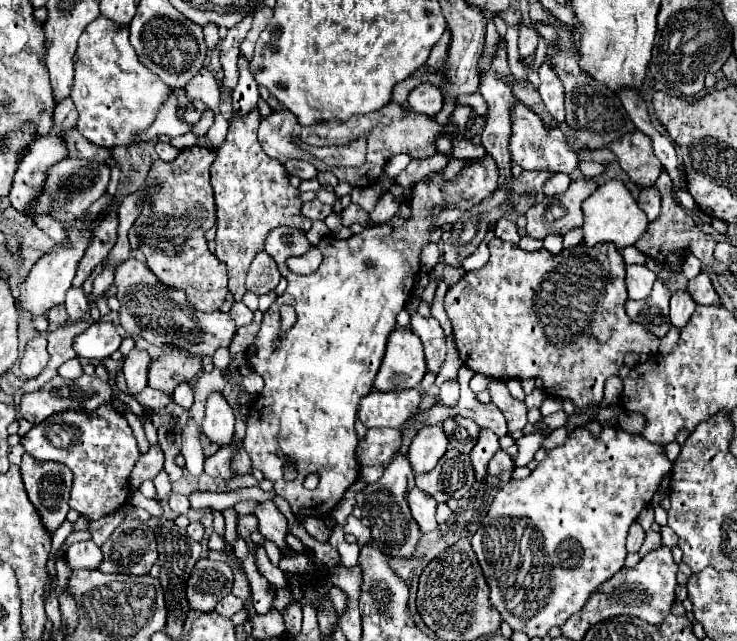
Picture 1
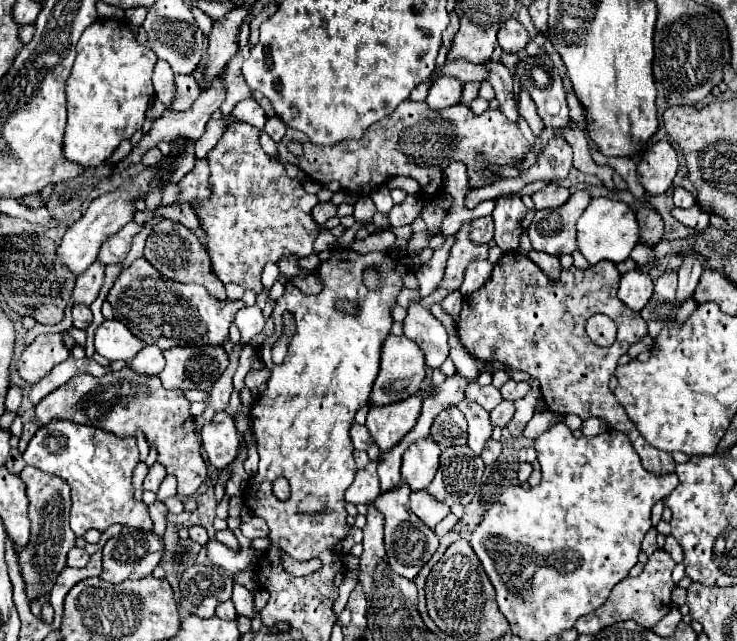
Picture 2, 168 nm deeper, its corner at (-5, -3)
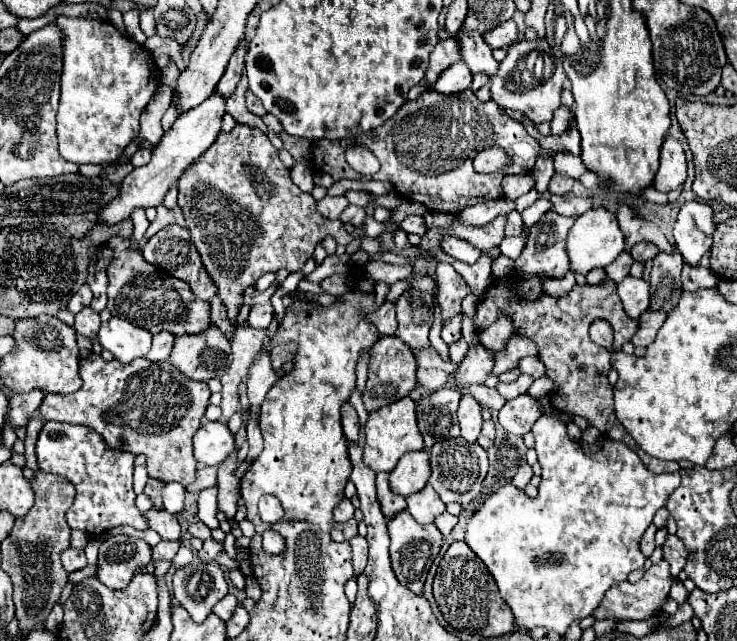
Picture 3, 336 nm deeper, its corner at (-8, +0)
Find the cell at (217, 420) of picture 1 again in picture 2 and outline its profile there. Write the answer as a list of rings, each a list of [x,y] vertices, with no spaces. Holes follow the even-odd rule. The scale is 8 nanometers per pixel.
[[[227,411],[215,413],[213,421],[201,429],[201,441],[205,461],[219,471],[225,469],[239,451],[239,435],[233,417]]]

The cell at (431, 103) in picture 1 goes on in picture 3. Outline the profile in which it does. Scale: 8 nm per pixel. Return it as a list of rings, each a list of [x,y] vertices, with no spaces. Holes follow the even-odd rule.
[[[458,60],[440,74],[438,82],[434,84],[434,90],[440,94],[456,94],[456,92],[466,90],[470,82],[472,82],[470,68],[462,60]]]

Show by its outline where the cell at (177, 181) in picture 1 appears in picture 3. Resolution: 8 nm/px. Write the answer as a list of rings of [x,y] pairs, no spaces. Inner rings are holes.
[[[168,226],[168,228],[162,228],[158,234],[154,234],[154,236],[144,244],[142,256],[144,256],[146,262],[150,262],[150,264],[158,266],[160,270],[166,270],[170,276],[180,278],[180,280],[184,280],[186,284],[190,284],[192,292],[194,292],[198,298],[210,300],[212,296],[216,296],[214,282],[212,282],[210,276],[206,274],[202,262],[200,262],[200,254],[198,254],[196,246],[192,244],[190,232],[188,232],[186,228],[180,228],[180,226]]]

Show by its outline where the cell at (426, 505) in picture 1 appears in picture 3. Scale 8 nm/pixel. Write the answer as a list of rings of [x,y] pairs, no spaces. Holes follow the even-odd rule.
[[[426,484],[420,492],[408,496],[406,502],[408,502],[408,512],[420,524],[434,522],[434,518],[446,510],[446,504],[438,498],[438,494],[434,492],[434,488],[430,484]]]

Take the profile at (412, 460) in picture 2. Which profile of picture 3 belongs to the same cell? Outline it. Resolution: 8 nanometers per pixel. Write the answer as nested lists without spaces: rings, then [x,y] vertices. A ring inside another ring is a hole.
[[[410,452],[400,458],[396,468],[390,472],[390,490],[400,496],[410,496],[426,486],[430,478],[430,464],[428,464],[428,452]]]

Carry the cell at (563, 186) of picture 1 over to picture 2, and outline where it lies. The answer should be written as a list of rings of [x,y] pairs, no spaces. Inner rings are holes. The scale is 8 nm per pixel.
[[[547,183],[541,191],[533,193],[533,203],[535,203],[535,209],[555,209],[559,205],[563,205],[567,199],[569,199],[569,189],[559,185],[559,183]]]

